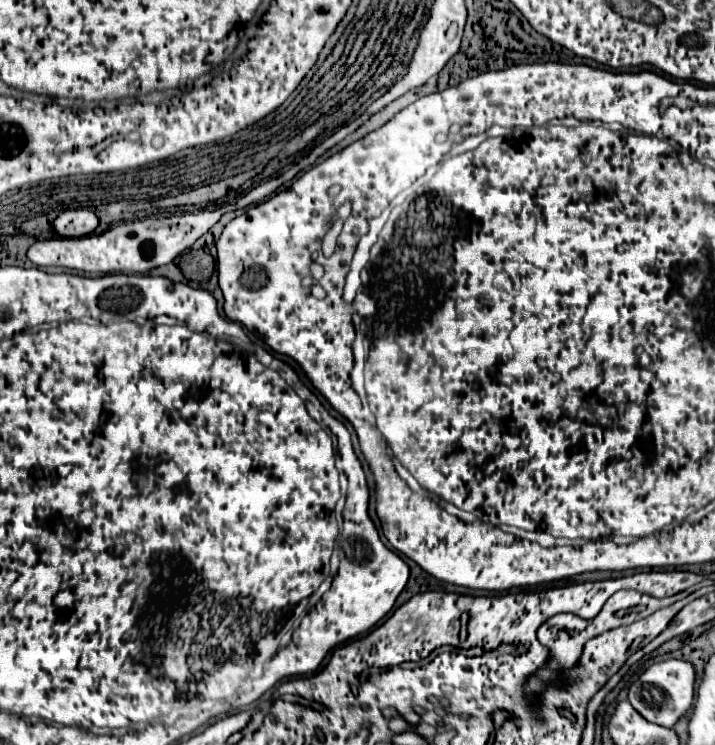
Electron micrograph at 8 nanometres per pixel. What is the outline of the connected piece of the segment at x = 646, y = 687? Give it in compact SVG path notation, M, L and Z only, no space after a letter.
M666 660L652 664L628 690L630 704L650 722L672 728L678 718L692 706L696 670L686 660Z

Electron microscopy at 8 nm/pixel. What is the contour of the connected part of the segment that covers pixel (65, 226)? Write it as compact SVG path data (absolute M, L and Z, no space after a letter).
M66 210L54 220L54 230L66 238L78 238L94 232L100 220L90 210Z

